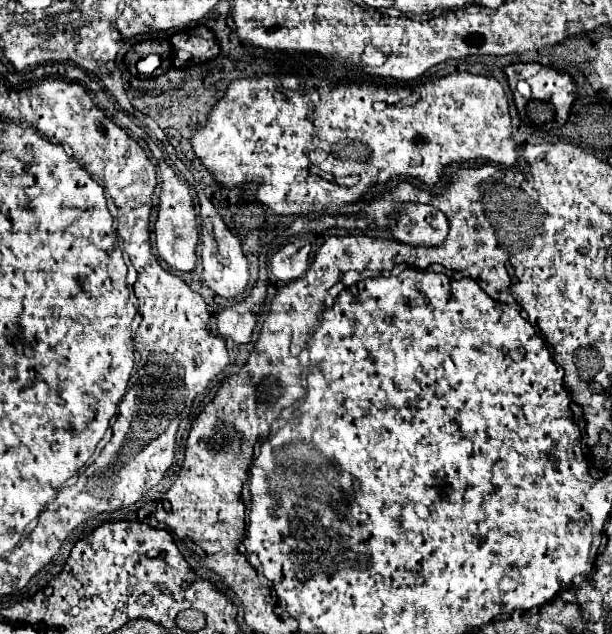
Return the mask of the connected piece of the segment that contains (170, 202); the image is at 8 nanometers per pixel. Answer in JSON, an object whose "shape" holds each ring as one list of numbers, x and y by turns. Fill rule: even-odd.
{"shape":[[159,161,159,179,161,179,161,195,159,195,159,213,155,221,155,245,159,257,177,271,189,273,195,269,197,263,197,221,195,221,195,205,189,193,189,187,175,175,175,171,165,163]]}

